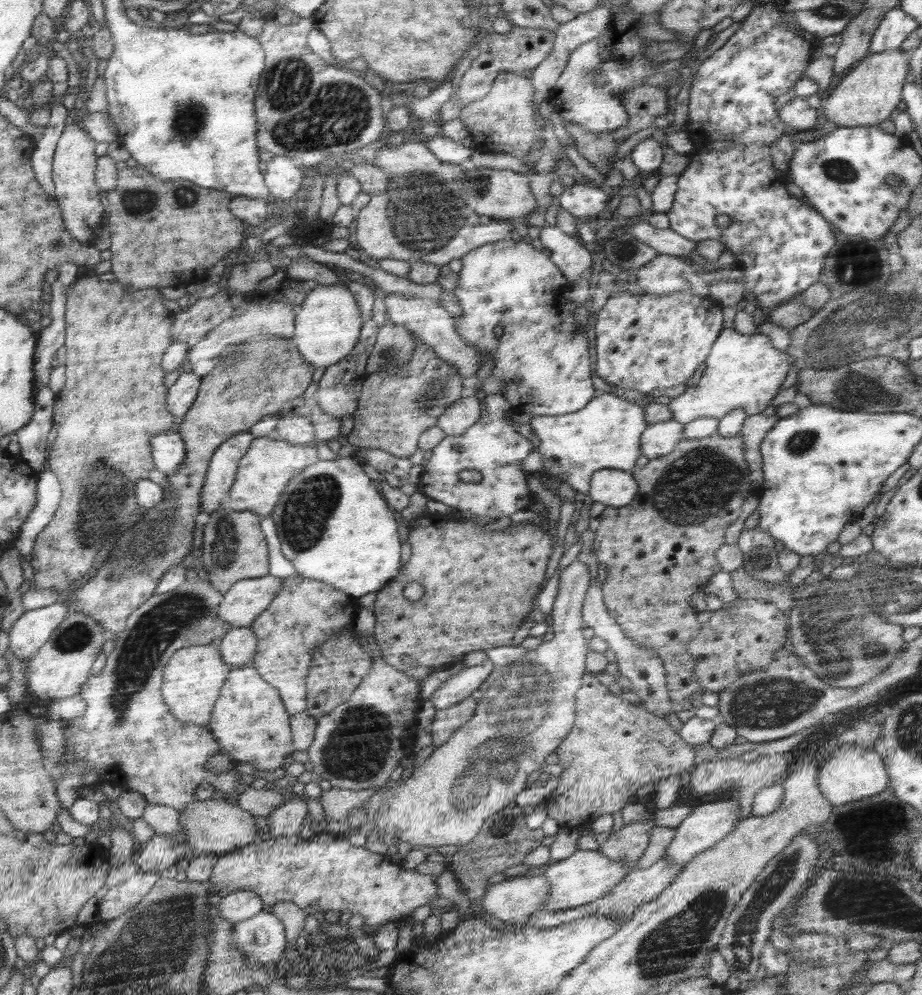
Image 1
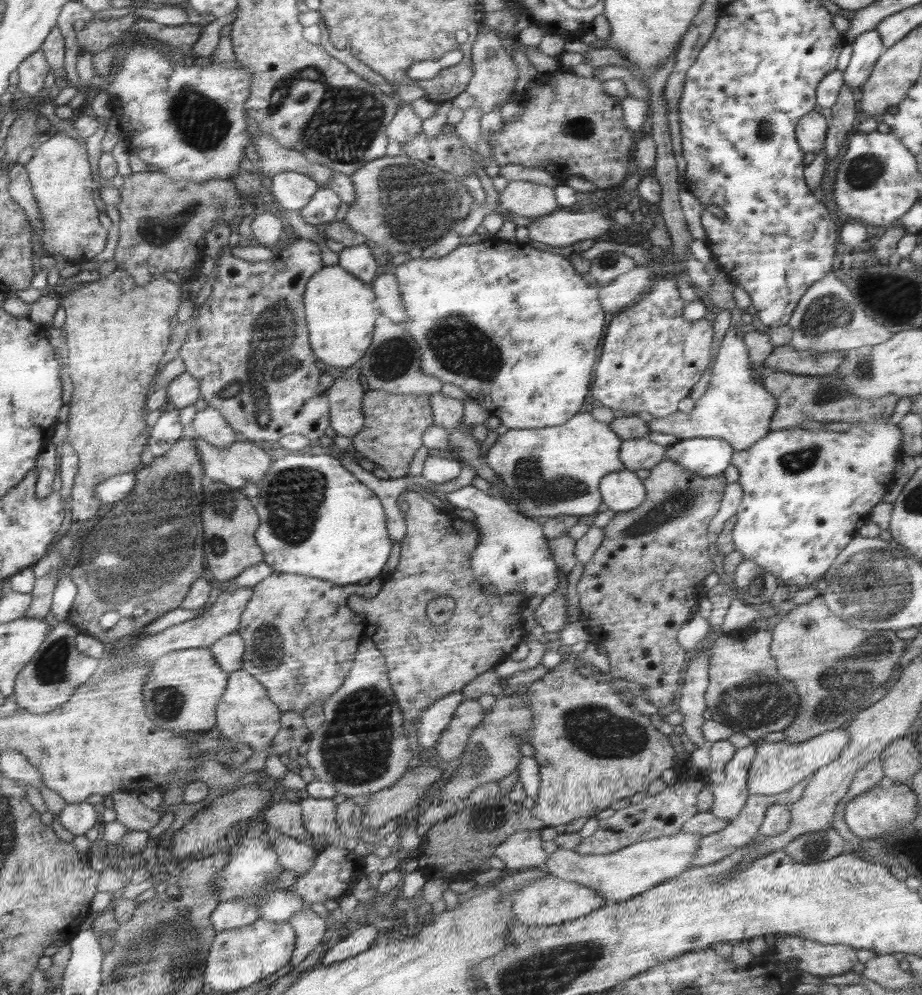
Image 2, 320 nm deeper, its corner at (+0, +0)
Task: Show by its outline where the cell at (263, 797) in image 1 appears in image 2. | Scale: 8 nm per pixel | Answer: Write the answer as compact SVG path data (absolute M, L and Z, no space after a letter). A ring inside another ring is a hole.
M291 795L283 797L283 801L268 806L260 817L264 818L273 830L285 836L305 843L309 840L309 834L301 817L301 805Z

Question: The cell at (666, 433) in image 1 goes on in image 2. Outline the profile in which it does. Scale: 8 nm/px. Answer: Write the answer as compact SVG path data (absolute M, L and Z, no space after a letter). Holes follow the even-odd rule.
M648 436L627 440L620 448L620 459L628 470L651 470L666 458L667 449L667 446L652 442Z

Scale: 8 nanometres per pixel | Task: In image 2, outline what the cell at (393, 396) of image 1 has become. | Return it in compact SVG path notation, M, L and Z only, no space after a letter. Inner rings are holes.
M375 389L366 392L362 401L364 425L353 437L355 450L384 468L390 479L408 475L408 466L416 450L422 446L422 432L435 424L431 398L430 395L389 394Z

